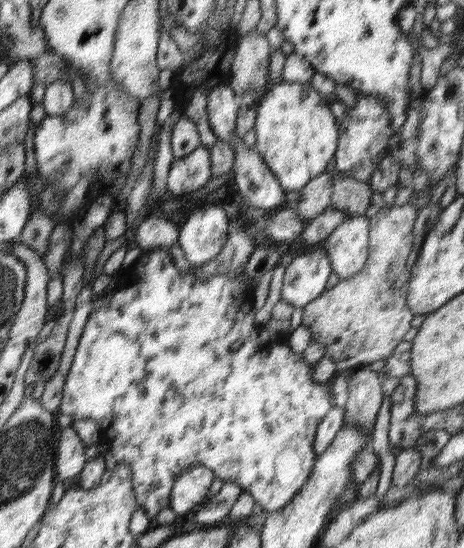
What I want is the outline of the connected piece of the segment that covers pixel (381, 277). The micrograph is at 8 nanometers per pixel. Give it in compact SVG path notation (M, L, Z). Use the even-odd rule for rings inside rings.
M386 204L385 207L381 207L380 210L370 218L370 227L369 227L369 240L368 240L368 247L370 248L369 256L367 257L367 262L365 263L364 269L360 270L353 278L341 279L333 288L323 291L323 294L320 294L313 302L309 302L307 306L303 307L303 314L302 314L302 325L306 326L312 334L313 339L317 339L320 343L323 343L323 346L326 348L326 354L331 352L331 354L339 354L339 348L343 346L343 350L345 350L345 344L347 342L355 342L355 338L359 340L359 358L332 358L336 363L337 366L335 368L336 372L341 371L354 371L360 365L367 365L377 362L377 360L385 360L391 356L393 350L396 349L396 346L403 341L403 336L405 333L411 328L411 320L414 316L414 312L405 304L405 296L407 296L407 290L405 290L405 286L407 286L407 282L411 277L411 273L405 269L405 264L407 264L407 260L409 260L409 254L411 254L411 248L413 244L413 235L412 235L412 228L413 223L415 222L415 218L417 216L417 208L415 208L411 204L404 204L401 206L395 206L394 204L388 205Z

